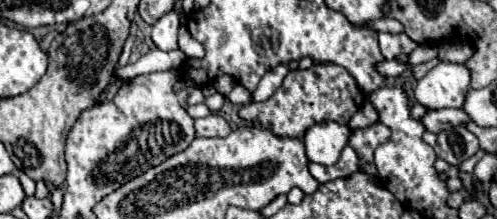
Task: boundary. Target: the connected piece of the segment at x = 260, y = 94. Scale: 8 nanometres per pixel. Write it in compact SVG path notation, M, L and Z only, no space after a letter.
M277 66L277 68L273 68L273 70L269 70L263 78L261 78L261 82L259 82L259 86L255 88L255 92L253 92L253 102L263 102L263 100L267 100L279 86L281 86L281 82L283 82L283 78L285 78L285 74L289 72L289 68L287 66Z

